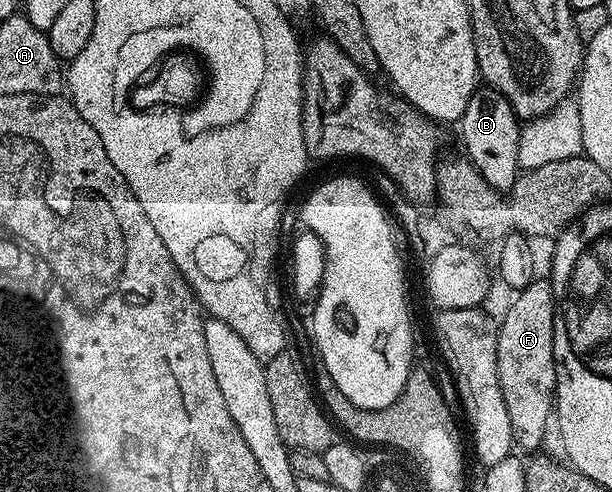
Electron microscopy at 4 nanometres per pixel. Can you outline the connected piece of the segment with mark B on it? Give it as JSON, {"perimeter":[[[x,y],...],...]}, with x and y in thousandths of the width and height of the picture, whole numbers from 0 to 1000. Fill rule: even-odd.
{"perimeter":[[[784,177],[775,185],[748,248],[763,321],[784,348],[786,360],[814,390],[832,390],[850,358],[846,331],[851,256],[835,211],[799,177]]]}

